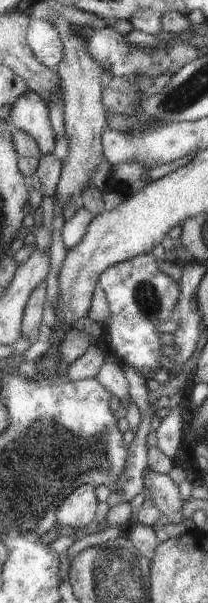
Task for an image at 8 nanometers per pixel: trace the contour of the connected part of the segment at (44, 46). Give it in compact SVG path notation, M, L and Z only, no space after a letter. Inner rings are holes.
M31 19L27 28L27 43L41 64L56 71L64 56L64 47L57 28L47 20Z

